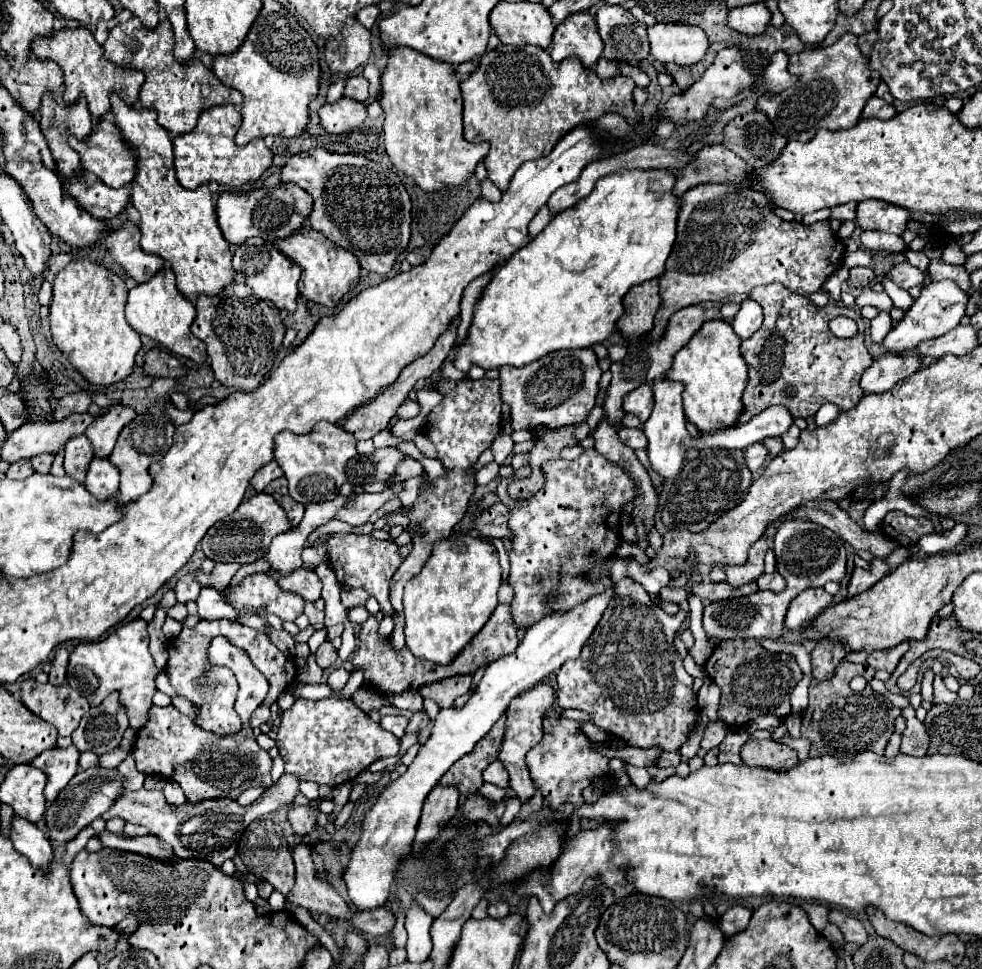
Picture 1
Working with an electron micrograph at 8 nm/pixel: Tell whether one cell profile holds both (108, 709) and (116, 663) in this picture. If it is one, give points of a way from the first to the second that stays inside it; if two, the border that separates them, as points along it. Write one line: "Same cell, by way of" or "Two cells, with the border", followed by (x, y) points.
Two cells, with the border (90, 707), (99, 706), (109, 694), (116, 692), (121, 706), (125, 707), (126, 715), (129, 719), (129, 727)

